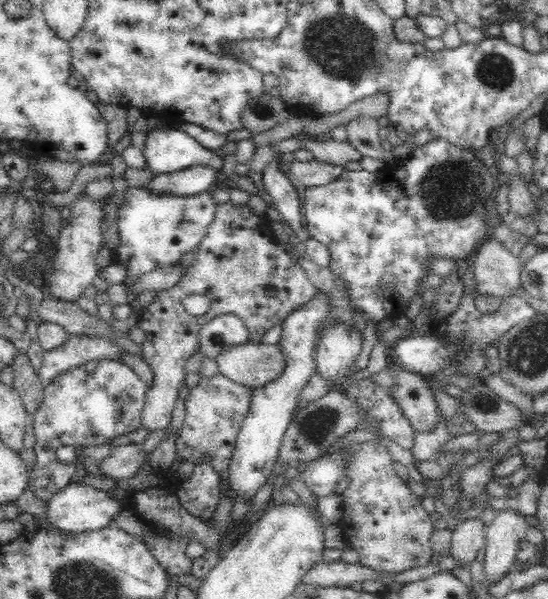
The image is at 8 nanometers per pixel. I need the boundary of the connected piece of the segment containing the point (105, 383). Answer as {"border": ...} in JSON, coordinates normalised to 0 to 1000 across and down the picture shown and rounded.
{"border":[[[184,599],[104,624],[80,643],[80,666],[64,686],[62,745],[68,775],[55,791],[64,826],[86,840],[97,825],[131,808],[148,776],[117,775],[102,760],[108,745],[131,743],[144,755],[148,741],[188,741],[215,725],[232,725],[259,711],[268,641],[226,603]]]}

